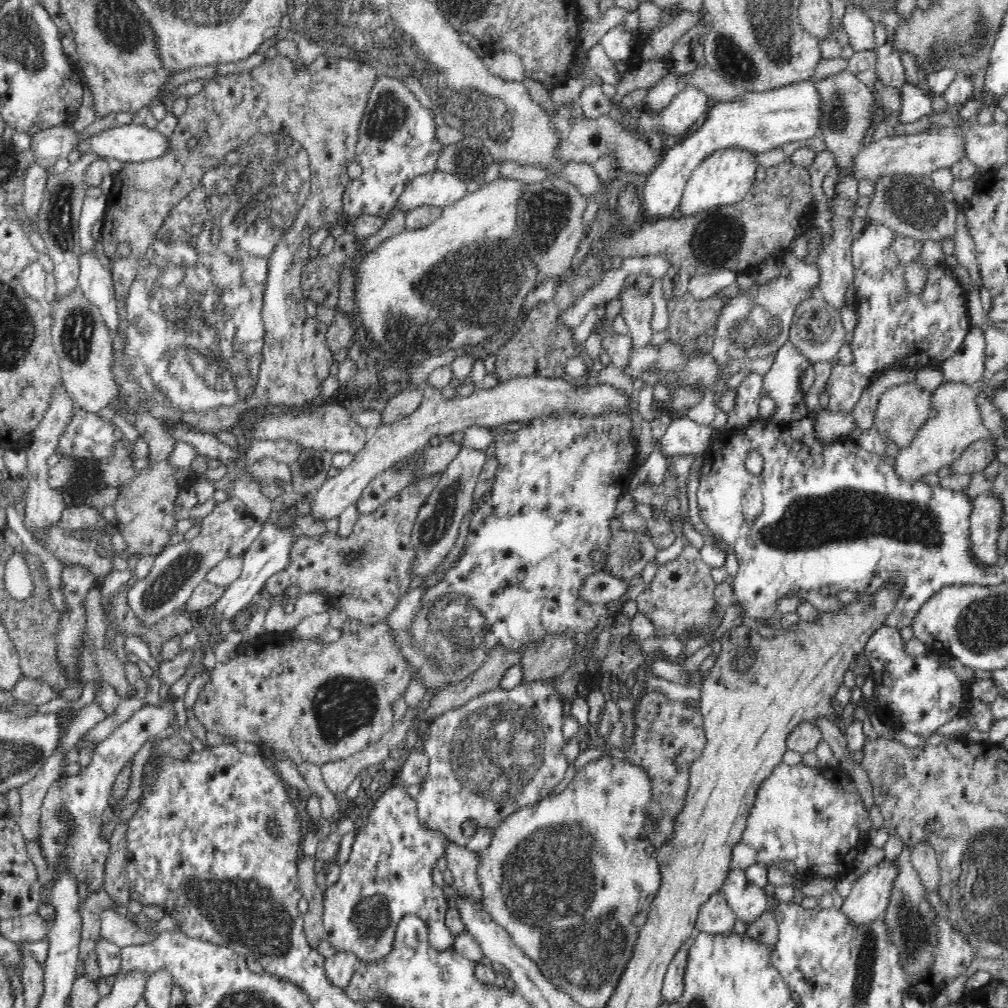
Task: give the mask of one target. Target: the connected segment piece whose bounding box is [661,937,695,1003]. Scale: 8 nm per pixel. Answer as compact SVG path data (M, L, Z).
M694 937L690 942L682 946L682 949L670 961L668 971L666 972L661 993L661 1000L665 1002L676 1002L682 998L684 988L684 974L686 972L686 963L688 961L688 952L694 944Z

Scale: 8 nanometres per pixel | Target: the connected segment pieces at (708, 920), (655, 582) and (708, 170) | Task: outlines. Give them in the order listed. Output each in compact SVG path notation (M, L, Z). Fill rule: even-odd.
M722 891L714 893L700 908L695 933L699 931L714 935L730 933L736 920L737 917L730 909L730 905L727 903Z
M686 541L679 556L660 566L650 585L635 598L637 610L655 624L656 636L683 634L681 640L684 644L688 638L694 637L689 636L686 630L697 628L703 630L701 636L704 636L708 628L712 628L710 623L716 619L718 608L714 600L716 585L712 579L712 568L703 562L700 551Z
M730 147L707 156L689 175L677 209L678 216L694 216L698 212L737 203L749 194L756 179L756 154Z

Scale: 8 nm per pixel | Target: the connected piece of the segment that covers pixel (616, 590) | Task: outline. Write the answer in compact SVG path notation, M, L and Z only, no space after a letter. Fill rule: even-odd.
M604 571L588 576L578 597L588 603L606 605L626 594L629 582Z

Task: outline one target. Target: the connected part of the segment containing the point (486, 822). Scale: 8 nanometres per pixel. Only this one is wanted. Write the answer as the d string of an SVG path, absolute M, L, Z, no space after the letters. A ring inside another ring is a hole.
M554 678L522 681L512 691L499 687L484 692L429 723L429 733L426 740L422 741L429 767L415 798L422 826L440 831L448 841L472 852L482 852L488 848L497 826L508 815L534 805L562 782L568 768L563 753L565 740L562 737L562 722L566 718L568 703L554 691L553 681ZM465 820L476 820L479 824L475 835L463 835L460 826Z

